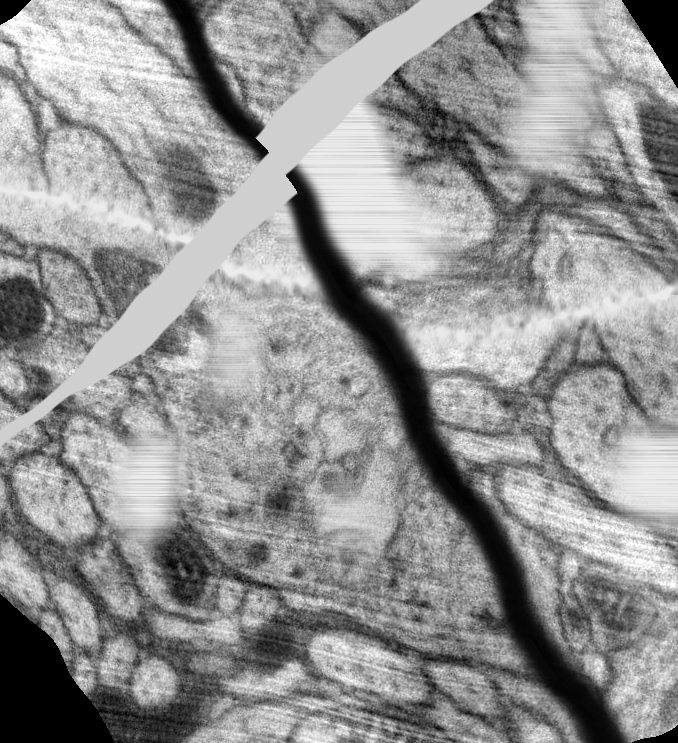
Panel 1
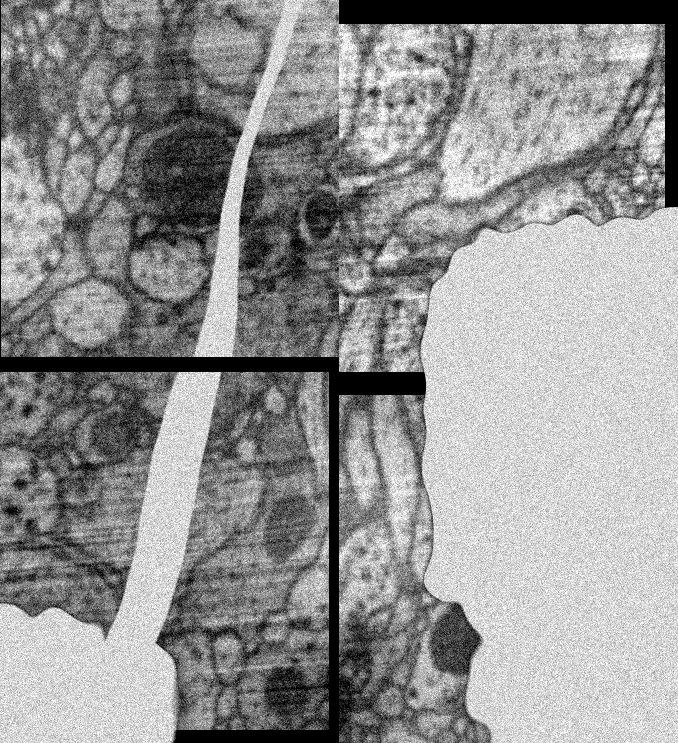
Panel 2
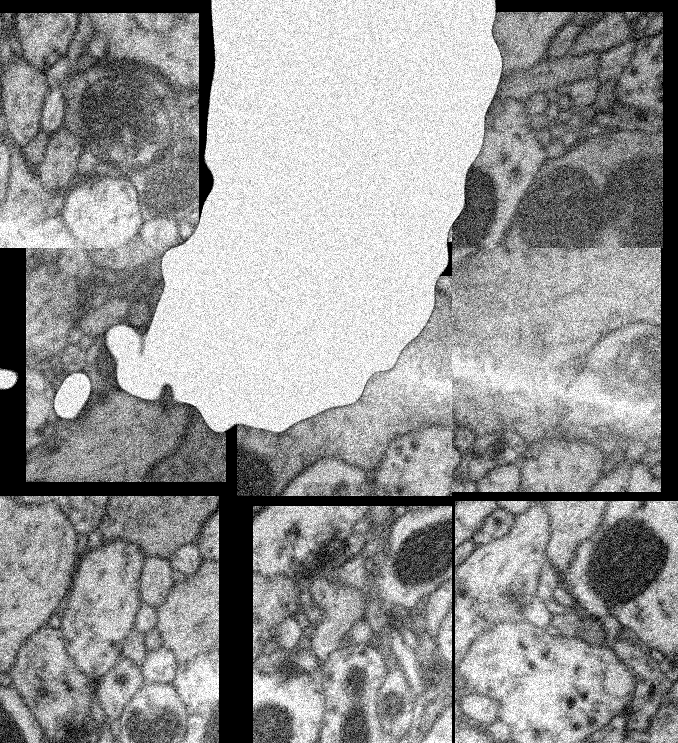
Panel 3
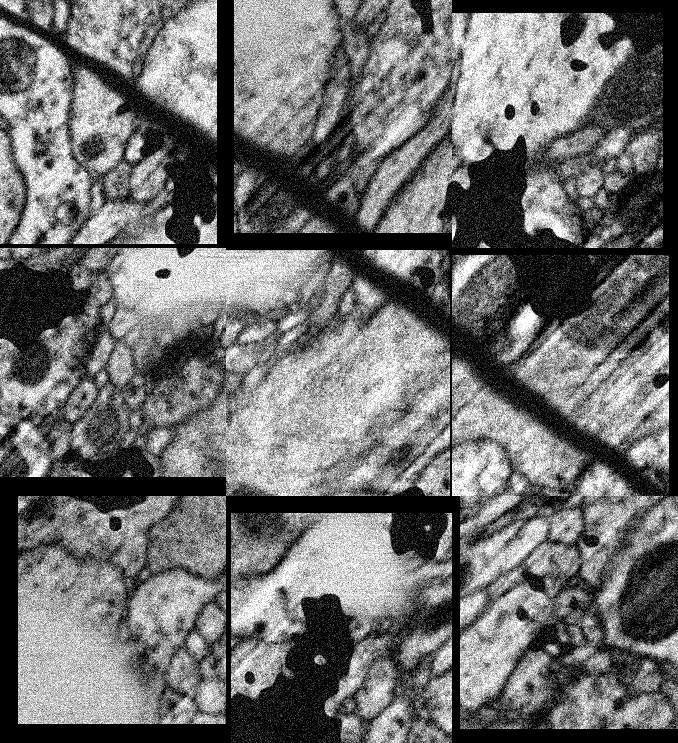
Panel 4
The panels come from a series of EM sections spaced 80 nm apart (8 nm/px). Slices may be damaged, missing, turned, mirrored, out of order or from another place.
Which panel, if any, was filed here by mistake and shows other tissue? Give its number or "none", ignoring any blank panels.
1

